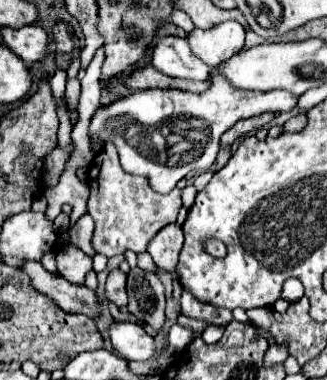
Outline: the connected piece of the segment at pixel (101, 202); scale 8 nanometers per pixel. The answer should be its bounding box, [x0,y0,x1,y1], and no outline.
[87,143,183,257]

